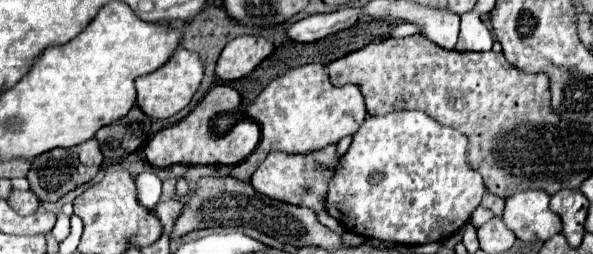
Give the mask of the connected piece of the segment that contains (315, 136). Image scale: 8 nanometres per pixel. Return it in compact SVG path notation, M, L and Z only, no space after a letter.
M314 62L296 66L284 76L272 80L242 114L256 120L262 128L262 138L256 150L230 172L230 176L248 182L252 172L272 150L282 150L288 154L310 154L330 144L338 144L346 136L354 136L366 120L366 106L362 92L354 84L342 88L332 86L326 66Z

